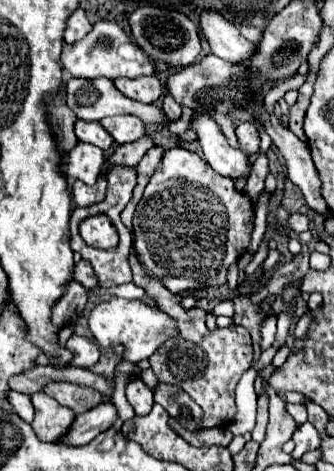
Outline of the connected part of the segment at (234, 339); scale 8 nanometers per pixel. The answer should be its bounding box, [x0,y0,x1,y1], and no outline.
[129,249,253,429]

